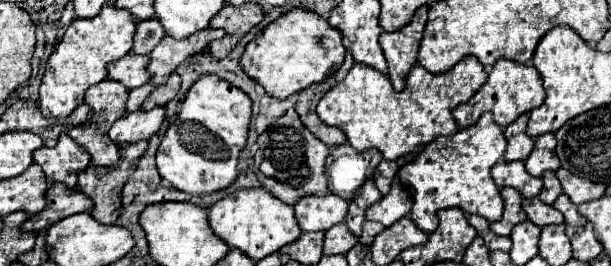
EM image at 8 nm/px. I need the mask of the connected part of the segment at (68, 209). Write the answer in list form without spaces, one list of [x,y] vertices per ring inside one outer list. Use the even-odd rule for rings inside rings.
[[[53,184],[47,192],[47,206],[39,214],[33,214],[21,226],[21,230],[39,232],[67,216],[73,216],[79,212],[89,212],[91,208],[93,208],[93,200],[89,196],[85,196],[81,190],[69,188],[65,184]]]

